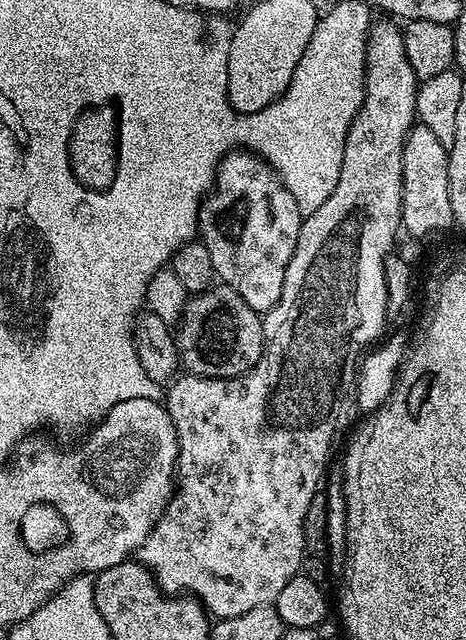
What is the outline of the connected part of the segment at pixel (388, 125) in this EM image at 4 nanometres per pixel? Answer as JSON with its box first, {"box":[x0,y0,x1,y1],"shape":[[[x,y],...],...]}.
{"box":[135,19,419,619],"shape":[[[393,19],[381,20],[385,21],[379,22],[378,25],[376,22],[376,24],[370,28],[369,41],[365,45],[365,98],[359,107],[359,111],[355,115],[355,119],[351,123],[351,127],[347,131],[347,139],[345,140],[345,146],[343,147],[343,167],[339,171],[339,183],[335,183],[335,191],[331,191],[331,195],[327,199],[327,203],[323,203],[323,207],[319,207],[319,211],[308,214],[308,216],[306,216],[301,222],[301,230],[299,231],[297,246],[295,247],[295,255],[291,255],[291,263],[287,267],[287,275],[283,279],[283,295],[279,295],[279,303],[275,303],[275,307],[271,307],[268,313],[264,314],[263,317],[265,323],[265,350],[259,359],[259,363],[250,373],[246,373],[243,377],[230,377],[226,379],[224,377],[198,377],[196,375],[178,376],[176,380],[174,380],[172,384],[168,386],[167,392],[163,397],[165,409],[171,415],[171,419],[175,423],[177,442],[179,443],[175,492],[171,500],[169,500],[168,507],[161,512],[161,517],[157,520],[157,525],[151,532],[149,532],[147,539],[137,549],[135,557],[136,560],[140,561],[141,564],[153,574],[153,578],[157,580],[157,585],[161,588],[162,594],[168,595],[168,593],[189,593],[185,595],[192,595],[198,602],[200,602],[200,604],[205,606],[206,610],[208,610],[208,612],[212,614],[214,618],[217,619],[238,617],[239,615],[243,615],[243,611],[251,611],[251,607],[274,604],[277,596],[279,595],[279,591],[283,591],[283,587],[287,587],[287,583],[290,581],[290,579],[298,576],[298,574],[302,572],[303,558],[307,553],[305,547],[305,536],[303,535],[303,519],[307,519],[307,507],[311,507],[311,499],[315,499],[319,490],[322,488],[321,476],[324,475],[325,467],[327,467],[331,461],[326,457],[325,450],[326,445],[329,445],[330,430],[333,430],[335,417],[342,408],[343,402],[346,400],[348,395],[346,379],[351,373],[351,366],[353,364],[354,357],[362,356],[366,350],[368,350],[370,346],[377,341],[375,340],[376,337],[379,336],[381,332],[383,332],[382,334],[386,332],[385,321],[387,322],[387,314],[385,308],[387,307],[387,283],[385,282],[385,258],[394,252],[393,240],[395,240],[397,237],[397,229],[399,233],[399,230],[402,228],[401,192],[403,191],[403,147],[405,146],[405,140],[407,139],[410,129],[413,128],[415,122],[417,121],[417,86],[419,84],[419,78],[417,78],[415,75],[415,71],[411,71],[411,63],[407,61],[407,51],[403,47],[403,39],[401,38],[402,30],[399,28],[398,22]]]}

